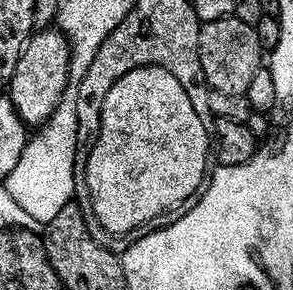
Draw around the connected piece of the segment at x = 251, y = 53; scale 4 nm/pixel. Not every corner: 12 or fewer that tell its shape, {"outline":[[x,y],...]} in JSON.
{"outline":[[205,23],[200,64],[215,95],[241,99],[264,68],[257,29]]}

